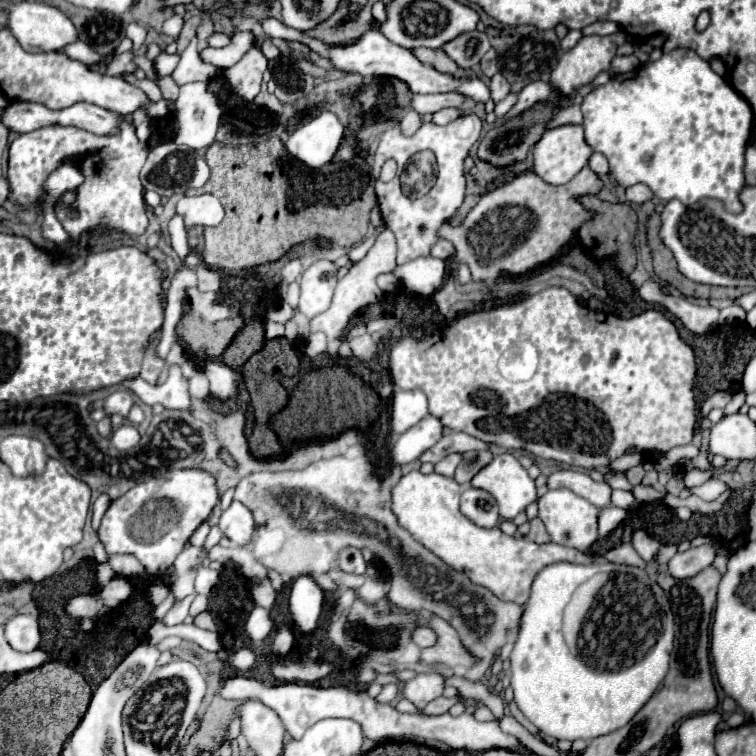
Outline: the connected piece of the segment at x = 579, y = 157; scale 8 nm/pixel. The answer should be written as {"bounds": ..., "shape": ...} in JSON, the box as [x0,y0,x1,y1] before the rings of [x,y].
{"bounds":[532,124,592,184],"shape":[[[566,124],[550,128],[532,154],[534,172],[544,182],[566,184],[588,164],[592,148],[584,138],[582,126]]]}

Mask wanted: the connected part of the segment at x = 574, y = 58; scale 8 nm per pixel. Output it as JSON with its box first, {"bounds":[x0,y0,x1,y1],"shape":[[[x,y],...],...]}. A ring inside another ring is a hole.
{"bounds":[550,32,626,96],"shape":[[[624,32],[610,36],[584,36],[568,50],[552,70],[550,84],[562,96],[574,96],[582,86],[590,84],[600,72],[610,70],[616,48],[626,42]]]}

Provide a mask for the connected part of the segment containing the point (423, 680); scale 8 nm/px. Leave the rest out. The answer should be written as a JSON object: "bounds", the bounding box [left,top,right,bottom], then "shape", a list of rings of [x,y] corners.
{"bounds":[404,674,444,710],"shape":[[[418,674],[414,680],[404,684],[404,698],[408,698],[418,710],[424,710],[428,702],[442,696],[444,678],[440,674]]]}

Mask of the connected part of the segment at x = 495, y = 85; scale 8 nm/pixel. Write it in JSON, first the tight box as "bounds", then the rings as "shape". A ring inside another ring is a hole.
{"bounds":[490,74,510,104],"shape":[[[496,74],[492,80],[490,80],[490,96],[494,100],[494,104],[498,104],[500,100],[504,100],[510,92],[510,82],[502,76],[502,74]]]}

